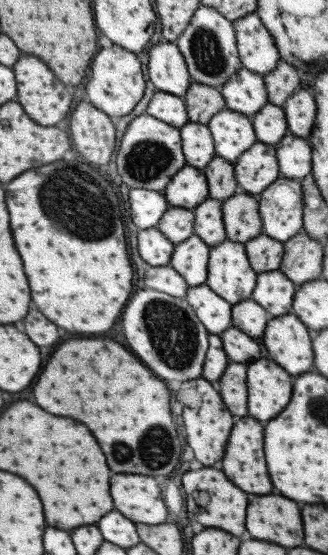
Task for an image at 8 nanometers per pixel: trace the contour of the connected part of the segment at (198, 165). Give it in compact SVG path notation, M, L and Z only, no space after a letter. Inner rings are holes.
M187 122L178 130L184 163L197 170L205 168L215 155L213 139L206 125Z

